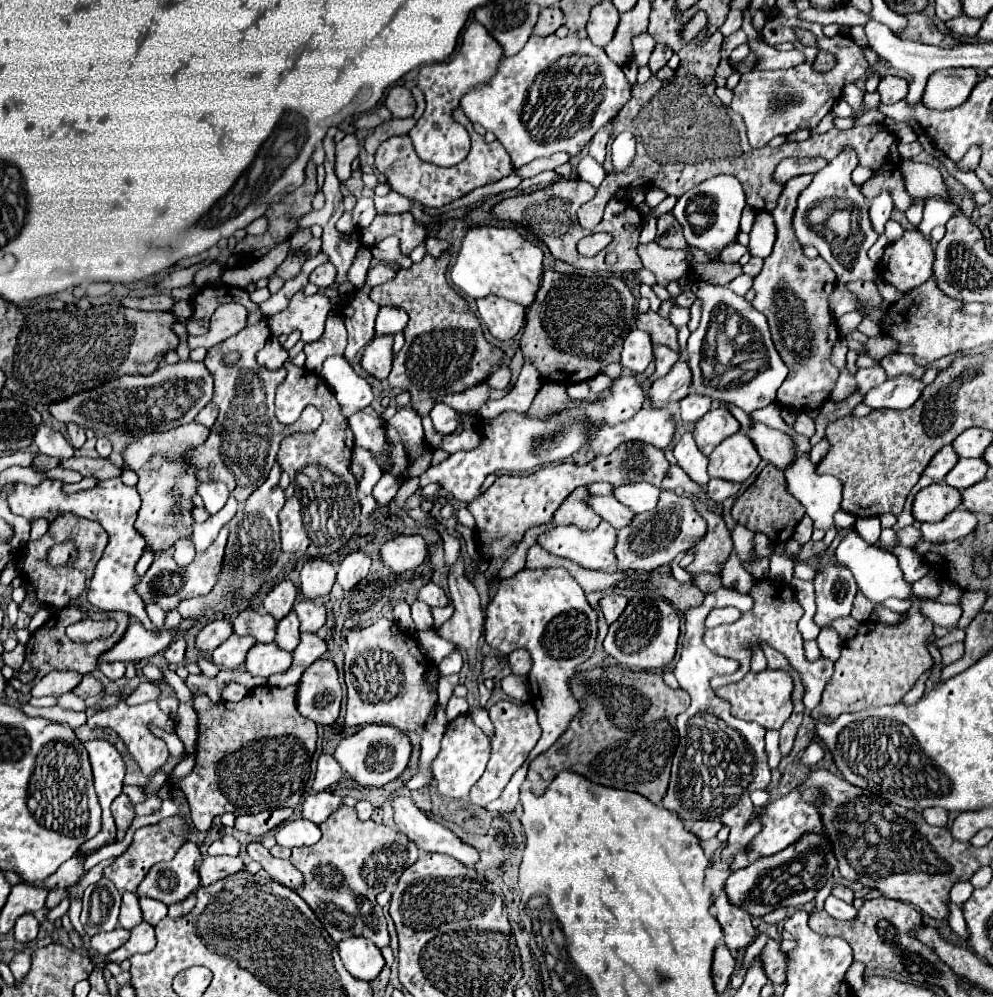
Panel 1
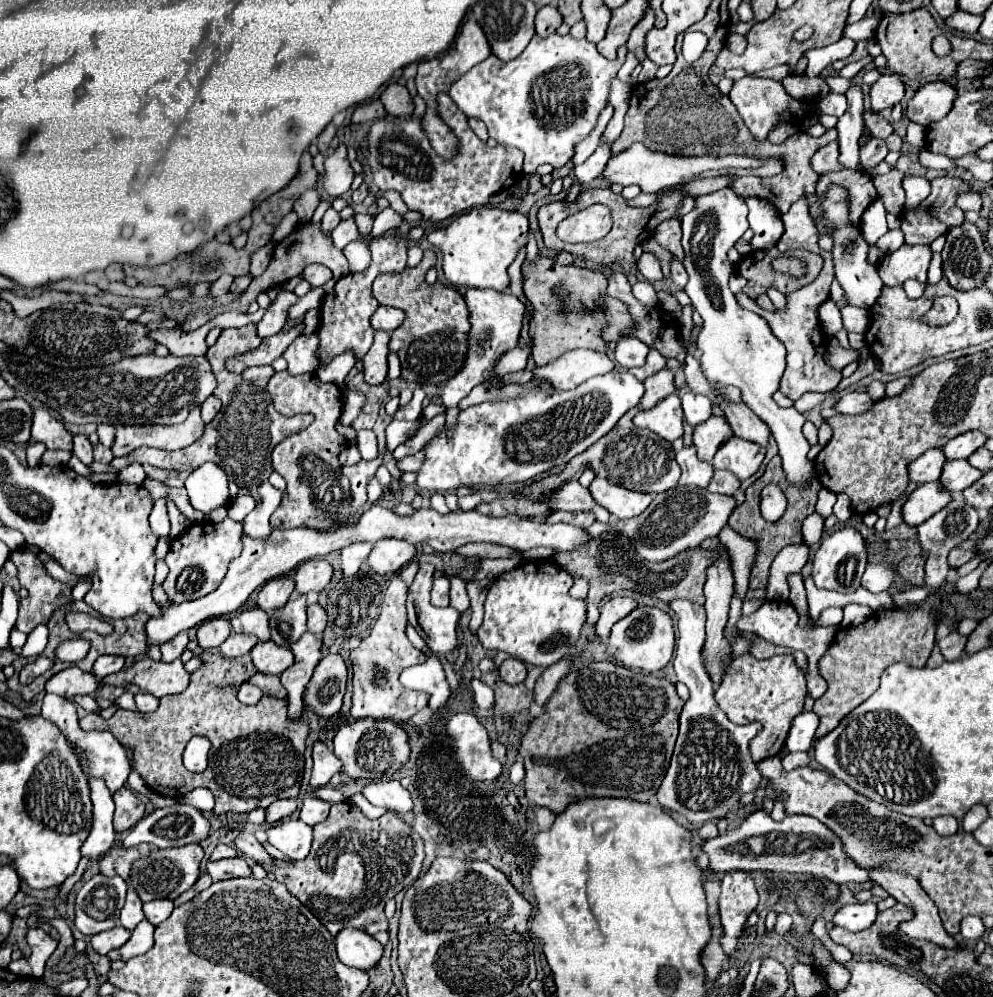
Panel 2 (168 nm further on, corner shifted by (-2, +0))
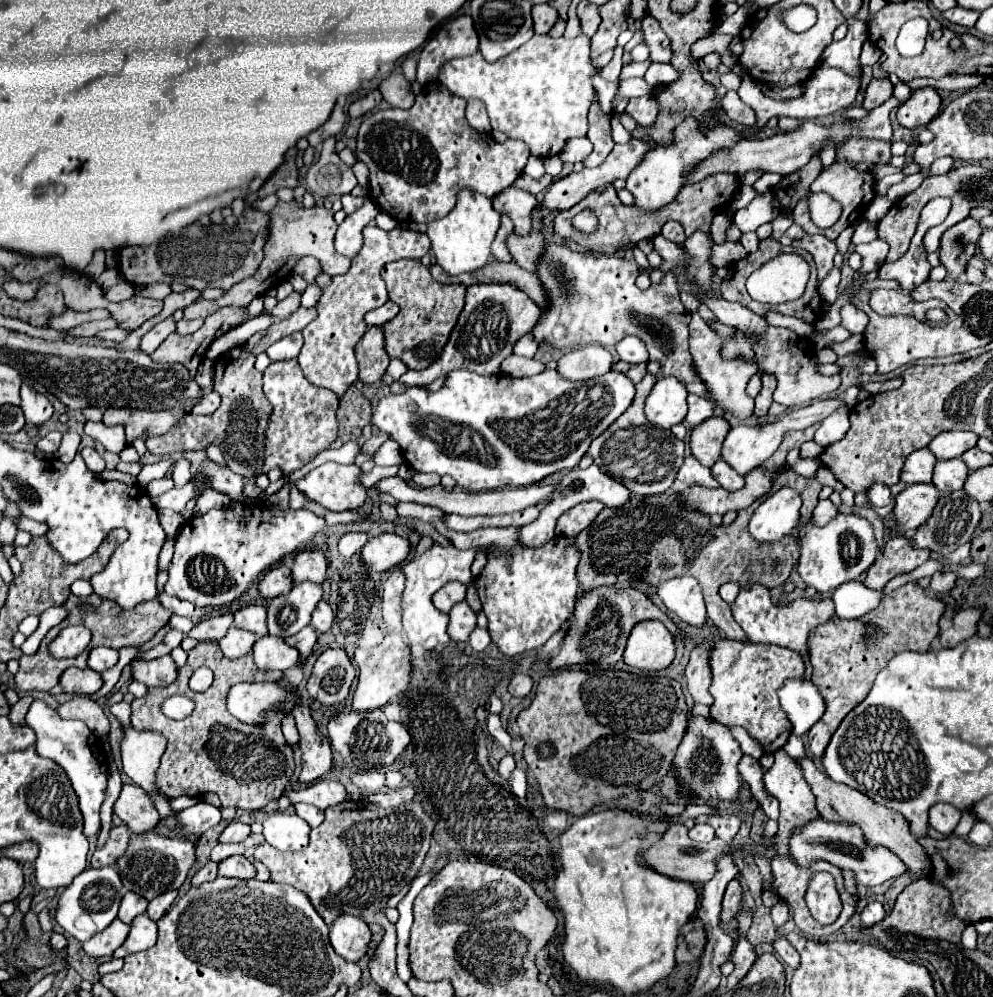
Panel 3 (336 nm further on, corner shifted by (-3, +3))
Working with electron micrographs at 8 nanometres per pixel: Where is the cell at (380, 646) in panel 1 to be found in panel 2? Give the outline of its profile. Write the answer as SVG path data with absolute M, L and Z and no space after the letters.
M397 574L385 596L381 600L379 618L371 630L371 634L361 642L357 650L351 650L351 664L353 664L353 708L351 716L359 718L375 718L375 720L393 720L397 724L409 720L415 712L427 706L429 694L415 692L403 688L399 684L399 674L403 668L413 664L423 664L427 656L417 650L407 638L407 612L405 612L405 598L407 598L407 584Z

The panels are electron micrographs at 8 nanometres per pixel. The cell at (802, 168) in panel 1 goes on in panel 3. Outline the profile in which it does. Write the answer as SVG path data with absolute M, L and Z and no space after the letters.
M854 139L836 145L836 161L846 163L888 163L890 143L876 139Z

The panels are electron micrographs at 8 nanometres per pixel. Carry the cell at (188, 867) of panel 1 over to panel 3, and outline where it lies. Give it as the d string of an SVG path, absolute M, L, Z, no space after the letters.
M154 831L140 833L140 835L132 833L128 851L124 853L124 857L118 859L122 883L128 891L134 891L148 901L164 891L180 889L180 885L184 883L188 871L196 861L194 853L196 853L196 845L192 845L192 841L188 839L168 839Z

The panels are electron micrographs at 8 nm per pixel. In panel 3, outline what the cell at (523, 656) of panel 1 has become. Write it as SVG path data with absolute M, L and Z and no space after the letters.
M516 673L510 681L510 687L508 687L510 695L514 697L526 697L530 691L532 691L532 679L528 675L522 675L522 673Z

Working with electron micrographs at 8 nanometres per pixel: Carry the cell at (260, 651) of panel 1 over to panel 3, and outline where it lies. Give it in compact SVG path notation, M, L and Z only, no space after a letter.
M260 637L254 647L252 647L252 655L254 655L254 663L258 669L262 671L286 671L294 665L298 665L298 651L290 645L284 643L284 639L280 637Z

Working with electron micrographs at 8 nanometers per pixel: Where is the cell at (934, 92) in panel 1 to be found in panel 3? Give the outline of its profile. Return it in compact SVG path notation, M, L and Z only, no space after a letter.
M920 87L912 93L912 97L900 105L898 123L908 129L924 127L932 121L942 107L942 99L934 87Z

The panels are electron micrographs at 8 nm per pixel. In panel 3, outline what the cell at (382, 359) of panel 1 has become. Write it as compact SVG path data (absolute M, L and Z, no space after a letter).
M368 327L360 343L356 345L356 357L360 361L362 383L376 383L382 379L390 357L384 349L384 333L380 327Z

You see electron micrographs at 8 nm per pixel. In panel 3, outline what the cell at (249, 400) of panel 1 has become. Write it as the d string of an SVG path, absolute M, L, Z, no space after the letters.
M242 345L226 351L216 361L216 377L214 377L214 391L222 397L222 405L212 415L188 415L176 427L172 427L162 437L148 437L146 449L152 455L168 457L172 453L184 451L202 451L208 445L218 445L224 453L224 459L236 475L242 475L248 481L256 479L258 467L264 463L264 449L266 449L266 429L268 417L272 415L272 405L262 393L262 373L254 369L256 355L248 353Z

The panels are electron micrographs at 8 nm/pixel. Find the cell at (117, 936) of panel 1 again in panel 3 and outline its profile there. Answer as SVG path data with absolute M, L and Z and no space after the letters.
M116 919L108 929L104 929L104 933L98 933L96 937L90 937L88 941L84 941L82 947L90 957L112 955L124 943L128 933L130 933L130 925Z

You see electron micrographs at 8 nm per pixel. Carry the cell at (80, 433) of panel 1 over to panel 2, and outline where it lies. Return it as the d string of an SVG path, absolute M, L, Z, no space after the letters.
M83 434L75 436L75 440L73 440L73 454L75 454L83 464L87 464L87 466L93 462L93 446L91 446L91 442L87 440L87 436L83 436Z

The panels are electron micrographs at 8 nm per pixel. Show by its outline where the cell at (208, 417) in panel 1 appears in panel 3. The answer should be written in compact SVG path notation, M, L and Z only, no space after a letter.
M208 391L208 393L202 397L202 401L192 409L192 413L194 413L194 415L210 415L210 413L214 413L218 407L220 407L220 395L214 393L214 391Z

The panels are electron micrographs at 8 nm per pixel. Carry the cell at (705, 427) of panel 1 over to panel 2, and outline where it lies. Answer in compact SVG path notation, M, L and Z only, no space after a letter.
M711 416L703 424L699 424L693 432L693 446L697 450L697 456L709 462L719 450L719 446L727 442L731 436L733 432L727 420L723 420L723 416Z

